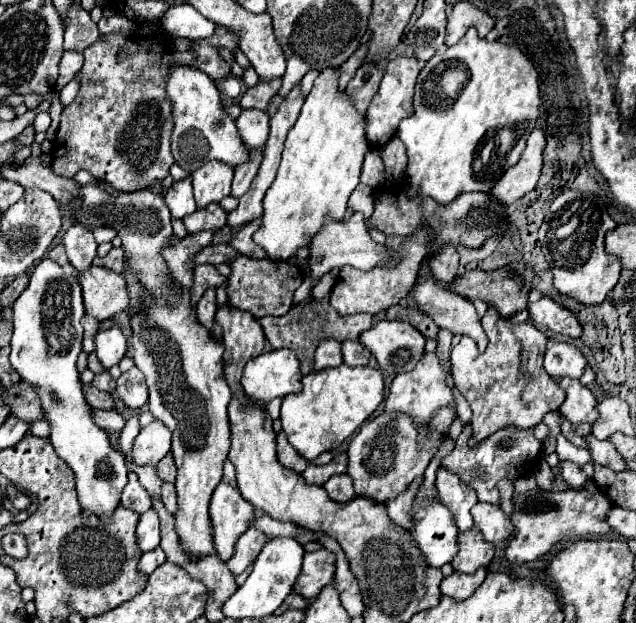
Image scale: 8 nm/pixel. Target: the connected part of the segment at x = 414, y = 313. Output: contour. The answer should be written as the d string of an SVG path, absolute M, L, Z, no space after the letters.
M392 306L388 312L386 312L386 318L388 320L402 320L402 322L408 322L412 324L414 328L418 328L426 338L434 338L438 336L438 326L432 322L432 318L428 318L424 312L420 312L418 308L414 306L408 306L408 308L402 308L402 306Z

